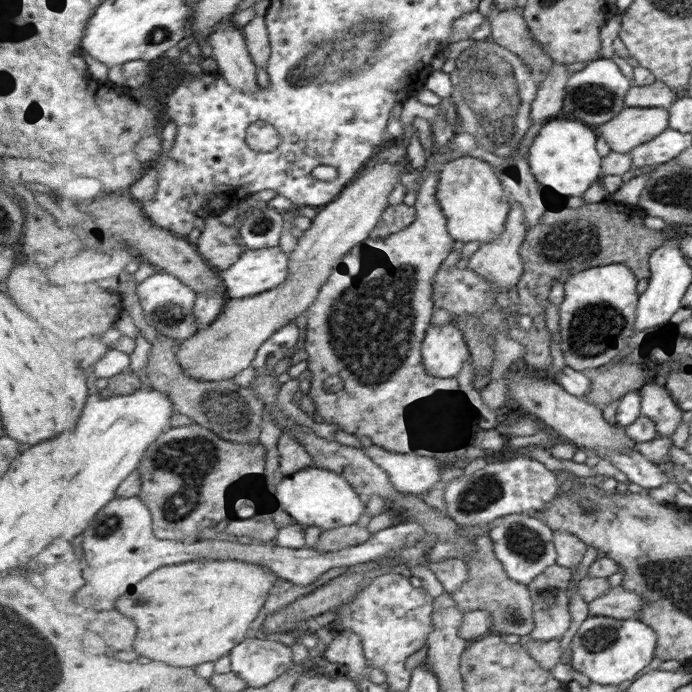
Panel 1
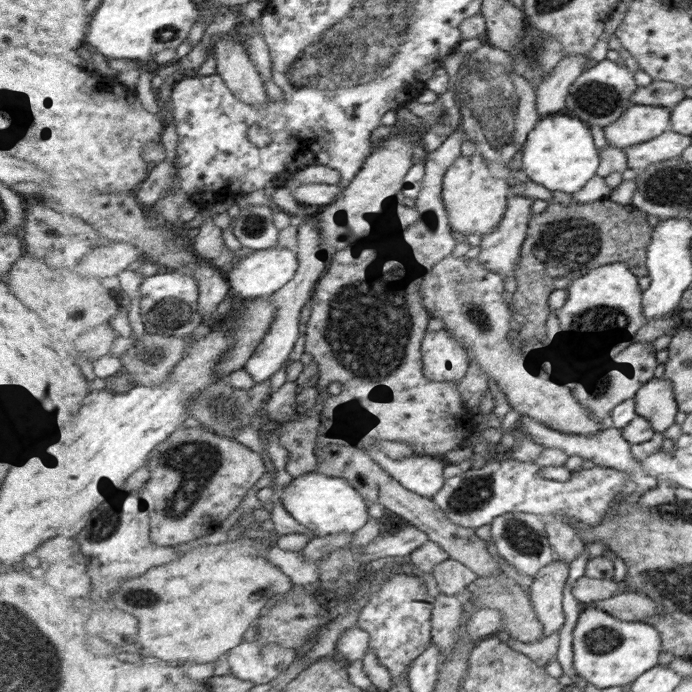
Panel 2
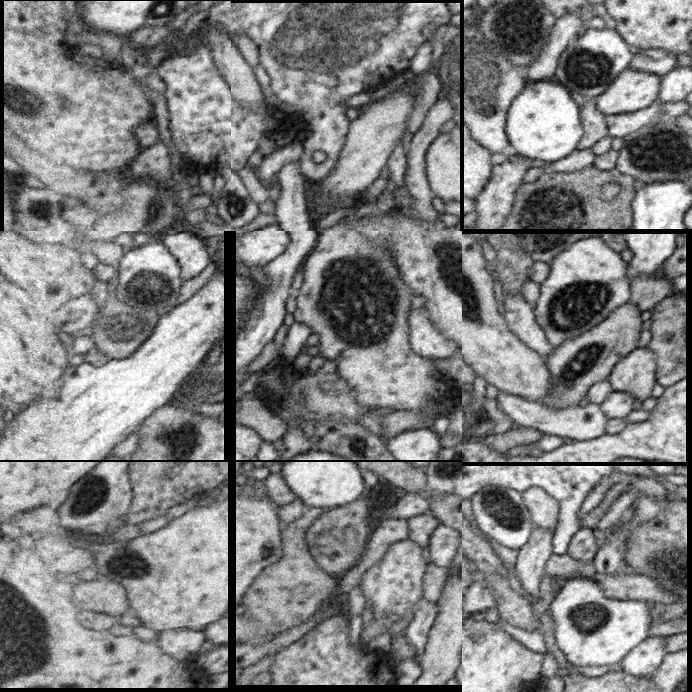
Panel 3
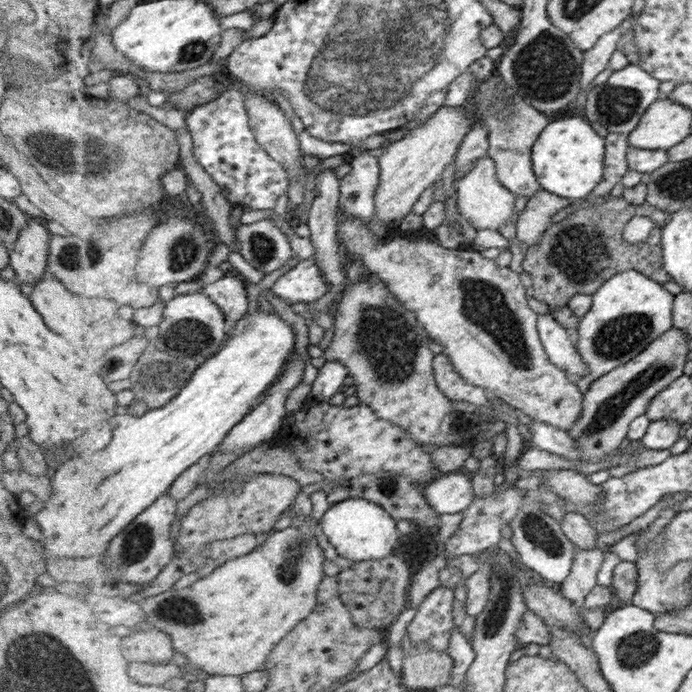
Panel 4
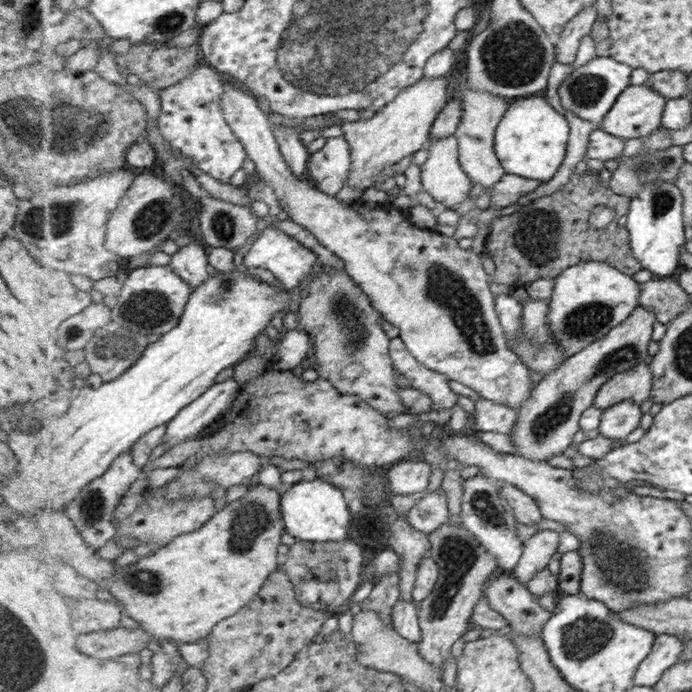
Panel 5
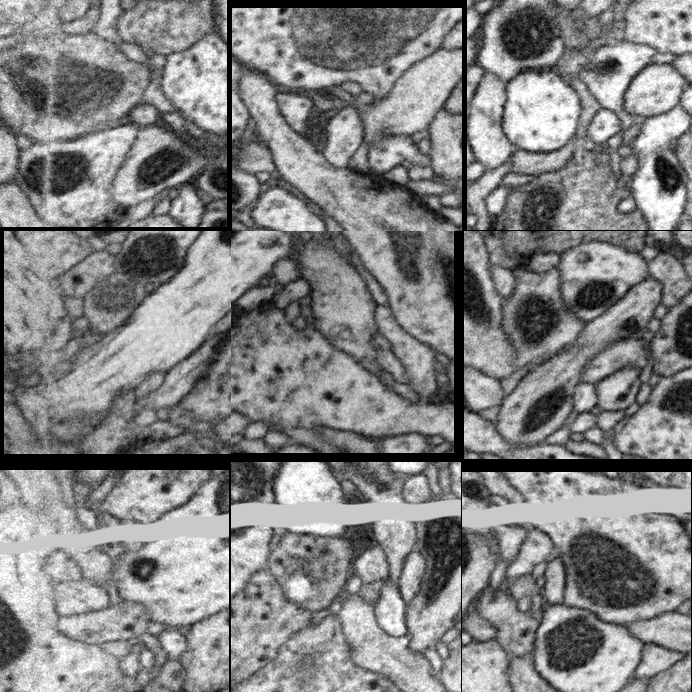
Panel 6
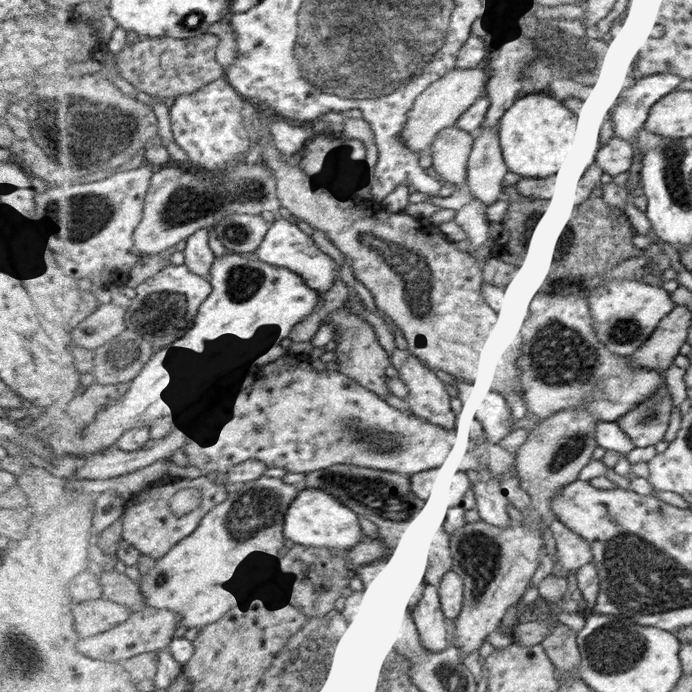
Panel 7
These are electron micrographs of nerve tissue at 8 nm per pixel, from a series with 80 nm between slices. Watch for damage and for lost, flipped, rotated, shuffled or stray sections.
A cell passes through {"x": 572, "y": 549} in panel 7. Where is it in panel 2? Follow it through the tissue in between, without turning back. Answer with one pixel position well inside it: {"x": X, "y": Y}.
{"x": 547, "y": 591}

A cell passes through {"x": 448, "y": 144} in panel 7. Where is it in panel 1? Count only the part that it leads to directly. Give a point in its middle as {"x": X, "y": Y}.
{"x": 472, "y": 194}

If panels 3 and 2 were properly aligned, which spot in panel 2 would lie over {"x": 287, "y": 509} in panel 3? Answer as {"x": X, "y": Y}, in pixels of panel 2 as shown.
{"x": 293, "y": 541}

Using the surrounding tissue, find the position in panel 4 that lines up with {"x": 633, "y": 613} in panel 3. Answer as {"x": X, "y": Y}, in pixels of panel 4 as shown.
{"x": 681, "y": 642}

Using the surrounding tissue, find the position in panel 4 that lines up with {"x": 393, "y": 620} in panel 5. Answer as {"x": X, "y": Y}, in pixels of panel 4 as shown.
{"x": 443, "y": 639}

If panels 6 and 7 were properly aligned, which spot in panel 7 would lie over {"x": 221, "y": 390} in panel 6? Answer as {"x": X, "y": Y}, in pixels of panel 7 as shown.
{"x": 228, "y": 437}

